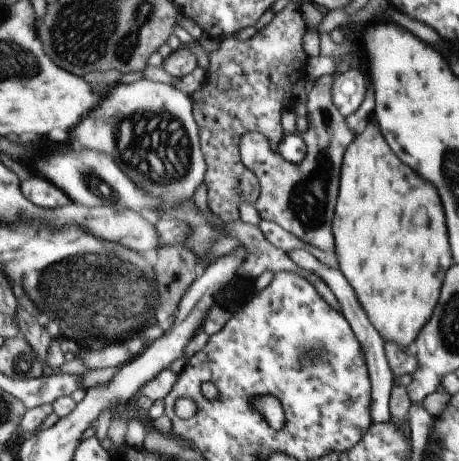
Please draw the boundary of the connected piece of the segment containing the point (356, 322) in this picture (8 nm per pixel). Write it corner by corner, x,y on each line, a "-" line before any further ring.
291,249
285,253
300,269
300,272
314,273
332,292
332,295
338,300
340,309
339,311
346,318
356,341
360,344
360,349
364,354
364,359
367,367
367,374
371,383
371,423
385,422
391,419
389,412
389,397
390,390
393,386
394,377
391,374
390,368
387,364
387,359
383,350
383,339
380,334
371,326
368,316
365,315
364,310
360,307
358,300
356,299
353,289
350,284
345,280
345,277
341,274
341,271
336,269
330,269
325,267
309,252
304,249

